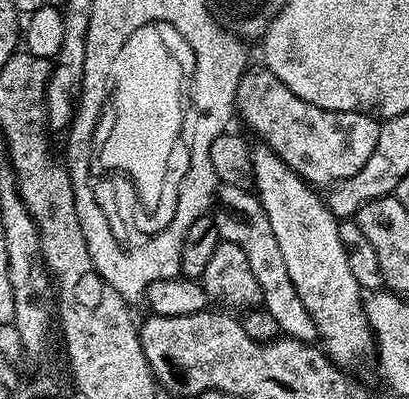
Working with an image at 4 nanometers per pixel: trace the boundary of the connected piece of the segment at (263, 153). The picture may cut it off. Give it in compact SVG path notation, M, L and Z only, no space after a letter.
M252 146L249 151L253 191L269 217L277 245L281 245L289 281L293 281L293 289L297 289L297 297L313 321L318 342L327 358L344 369L351 369L366 351L372 350L373 336L363 312L364 296L349 270L349 260L341 245L340 220L329 210L320 192L319 195L315 192L318 190L314 186L289 169L273 149L258 146Z

